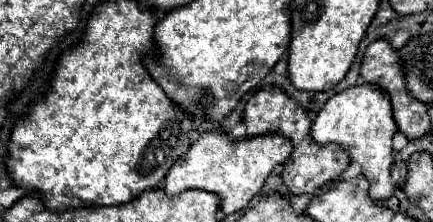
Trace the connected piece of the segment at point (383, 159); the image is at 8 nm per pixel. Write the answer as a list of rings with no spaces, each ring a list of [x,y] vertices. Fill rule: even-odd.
[[[364,83],[348,87],[342,93],[330,97],[316,115],[310,135],[318,145],[340,145],[350,155],[350,161],[356,161],[362,167],[362,175],[370,183],[368,195],[372,197],[372,201],[380,203],[388,199],[394,191],[394,185],[390,181],[390,167],[394,163],[392,137],[396,131],[398,127],[392,117],[390,97],[378,87]]]

